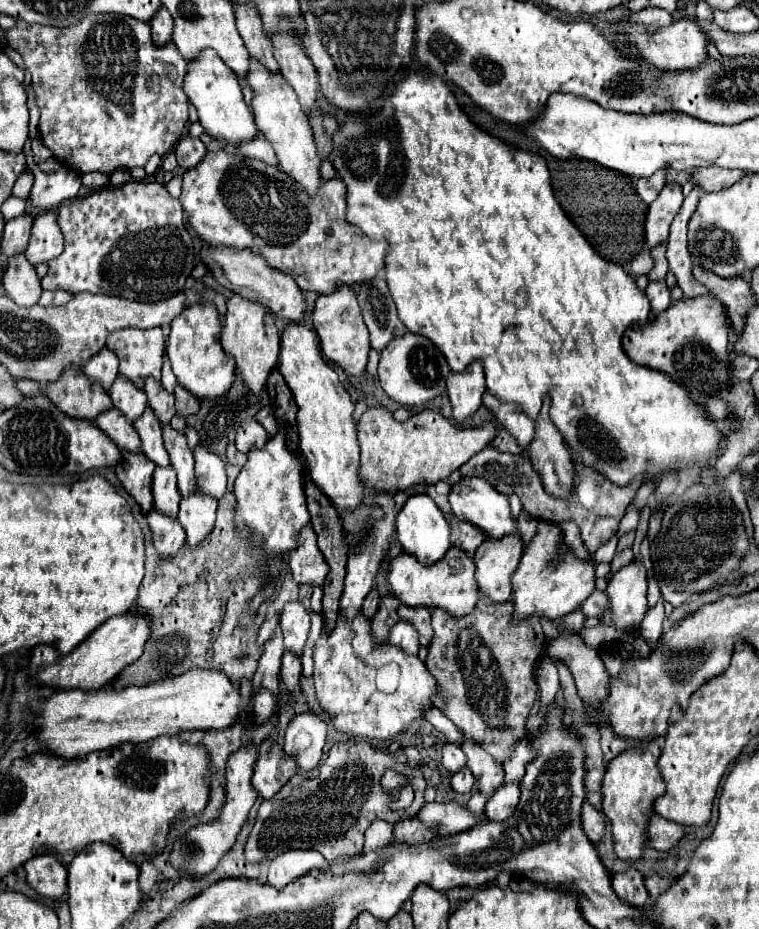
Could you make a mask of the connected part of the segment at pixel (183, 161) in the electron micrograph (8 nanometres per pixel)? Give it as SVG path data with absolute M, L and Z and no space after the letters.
M182 137L182 141L176 145L176 159L178 159L178 165L182 169L190 169L190 167L196 167L204 155L208 153L206 145L198 139L198 137Z

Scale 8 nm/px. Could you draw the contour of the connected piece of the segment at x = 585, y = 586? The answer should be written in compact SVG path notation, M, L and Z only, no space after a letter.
M538 521L538 533L528 545L526 553L520 559L516 573L512 575L512 603L514 603L514 621L524 621L530 617L546 617L556 621L580 607L580 603L594 591L594 565L590 561L576 559L570 551L568 555L554 567L548 567L548 559L554 557L554 549L558 543L562 529L558 525L548 525L546 521Z

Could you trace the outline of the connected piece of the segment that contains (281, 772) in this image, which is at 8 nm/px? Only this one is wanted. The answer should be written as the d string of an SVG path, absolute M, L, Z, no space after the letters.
M276 745L276 749L258 749L258 755L252 785L260 799L272 799L296 773L296 765L280 745Z

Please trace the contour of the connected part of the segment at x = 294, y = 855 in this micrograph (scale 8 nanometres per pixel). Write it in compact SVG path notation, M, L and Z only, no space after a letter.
M288 851L276 857L268 869L268 885L280 889L312 869L326 869L328 861L318 851Z

